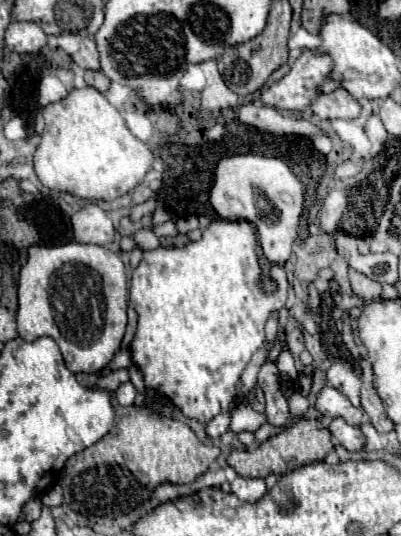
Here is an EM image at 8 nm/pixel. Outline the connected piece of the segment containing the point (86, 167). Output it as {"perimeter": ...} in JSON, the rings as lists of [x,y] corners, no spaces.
{"perimeter":[[[94,87],[72,89],[64,99],[46,105],[42,117],[46,125],[34,155],[34,169],[48,189],[112,201],[132,191],[152,167],[152,151],[130,133],[122,115]]]}

